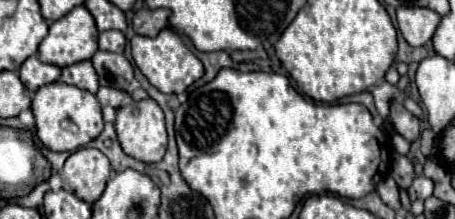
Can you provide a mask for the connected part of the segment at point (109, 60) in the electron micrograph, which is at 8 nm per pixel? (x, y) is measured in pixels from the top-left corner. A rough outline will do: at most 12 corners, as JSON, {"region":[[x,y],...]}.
{"region":[[125,55],[91,57],[101,85],[127,91],[133,67]]}

